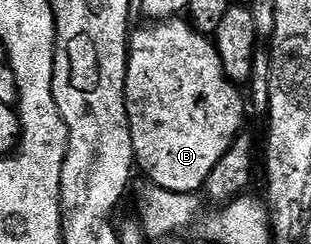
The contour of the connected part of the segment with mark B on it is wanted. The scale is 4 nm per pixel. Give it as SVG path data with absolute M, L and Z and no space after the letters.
M179 16L177 18L167 18L165 20L155 21L153 24L146 24L143 30L135 29L133 33L129 35L128 38L128 57L126 59L126 111L128 112L128 124L130 125L130 131L132 132L132 148L134 149L134 160L139 171L142 170L149 181L155 182L160 188L165 190L171 190L177 194L194 194L195 192L201 191L205 187L206 181L208 180L208 172L212 172L212 168L216 168L216 163L219 162L220 156L224 156L224 152L228 152L228 148L234 141L238 139L238 135L243 133L244 126L242 126L242 121L246 118L246 106L248 110L248 102L242 94L239 87L231 80L231 78L224 72L224 64L220 64L220 56L218 55L218 49L215 48L213 41L207 35L201 34L199 30L195 30L193 26L190 25L189 21L185 17Z

